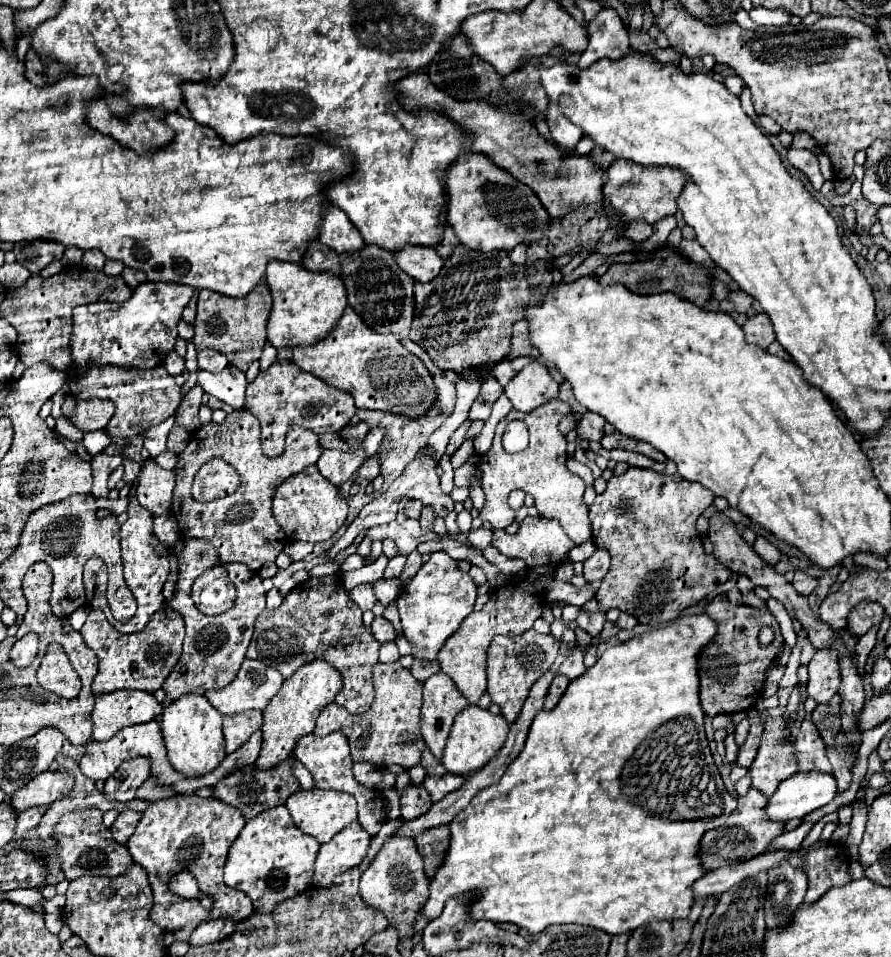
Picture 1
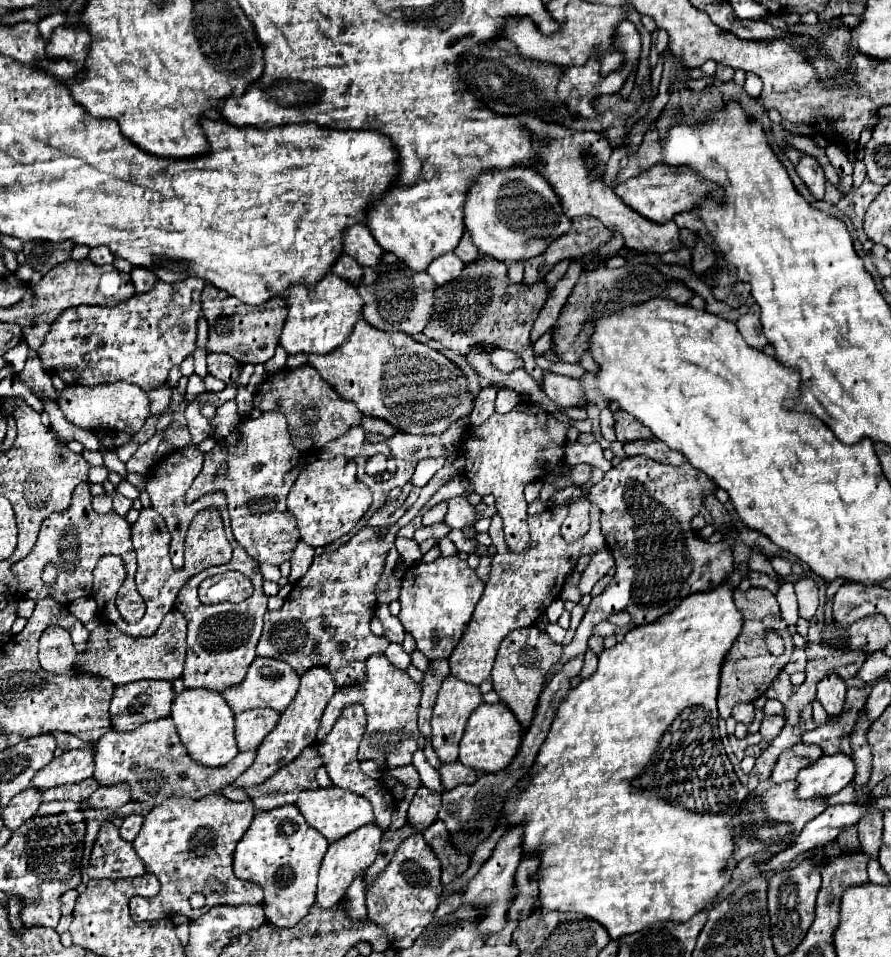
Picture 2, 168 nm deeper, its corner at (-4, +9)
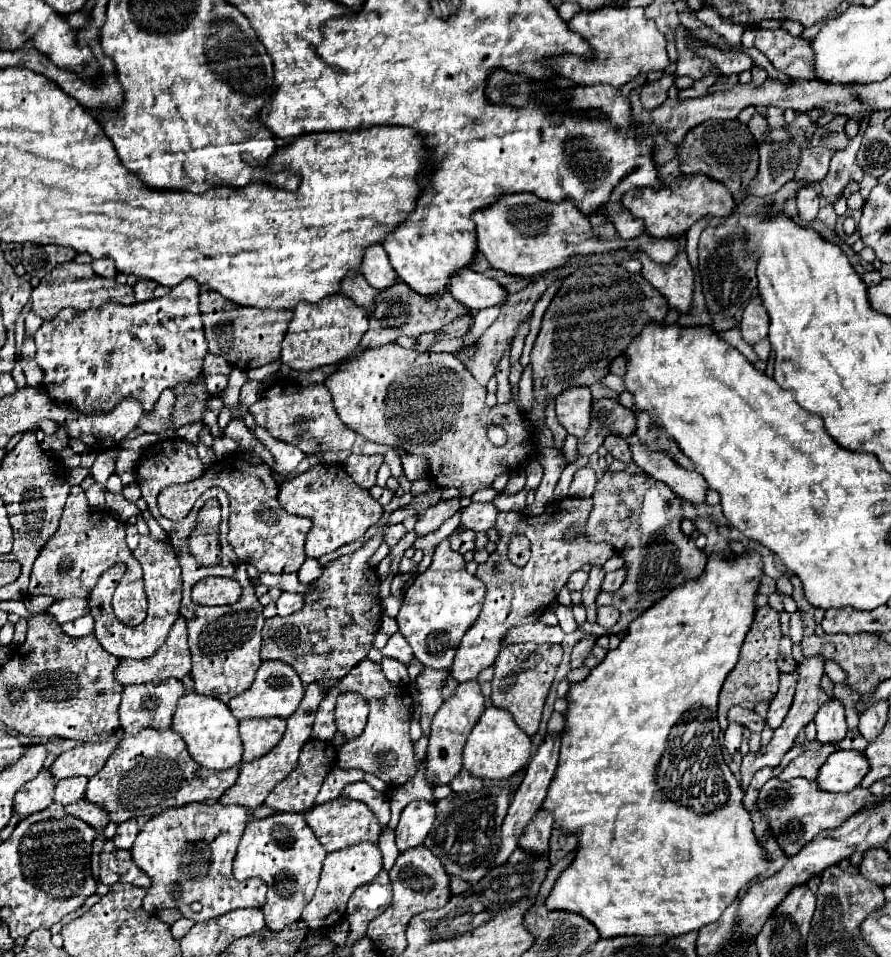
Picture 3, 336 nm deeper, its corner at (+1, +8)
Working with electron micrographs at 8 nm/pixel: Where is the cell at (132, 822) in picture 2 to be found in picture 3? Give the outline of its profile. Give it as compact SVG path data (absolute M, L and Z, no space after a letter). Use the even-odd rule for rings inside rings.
M128 819L128 823L118 825L118 831L114 835L114 843L120 849L130 849L136 835L138 835L138 823L136 823L136 819Z

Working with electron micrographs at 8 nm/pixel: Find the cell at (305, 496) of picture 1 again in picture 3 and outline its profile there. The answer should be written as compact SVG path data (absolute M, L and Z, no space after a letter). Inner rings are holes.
M314 465L308 471L298 473L292 481L282 481L278 501L288 513L312 519L304 547L306 557L314 559L332 553L340 545L360 539L364 531L376 525L384 513L382 505L374 501L368 491L356 485L342 465Z

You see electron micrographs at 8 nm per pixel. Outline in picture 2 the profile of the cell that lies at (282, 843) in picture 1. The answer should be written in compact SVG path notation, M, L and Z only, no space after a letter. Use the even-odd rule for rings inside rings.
M279 806L277 810L261 812L253 818L235 850L235 876L257 882L263 888L263 910L273 926L291 928L305 918L305 914L309 914L315 902L317 874L327 848L329 842L325 842L325 836L317 834L317 830L305 822L297 806Z

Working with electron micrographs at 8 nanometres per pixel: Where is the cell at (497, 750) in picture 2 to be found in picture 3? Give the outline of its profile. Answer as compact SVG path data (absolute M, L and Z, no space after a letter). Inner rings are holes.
M488 705L480 715L480 719L476 721L472 733L468 735L468 741L462 751L462 763L466 771L470 771L480 779L484 777L508 779L510 775L526 767L530 759L530 747L532 747L530 737L514 723L512 715L504 709Z

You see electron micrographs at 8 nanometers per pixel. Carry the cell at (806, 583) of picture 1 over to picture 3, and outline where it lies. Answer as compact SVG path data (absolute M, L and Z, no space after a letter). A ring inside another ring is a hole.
M796 611L792 613L792 619L790 619L790 639L792 643L800 643L802 641L802 611Z

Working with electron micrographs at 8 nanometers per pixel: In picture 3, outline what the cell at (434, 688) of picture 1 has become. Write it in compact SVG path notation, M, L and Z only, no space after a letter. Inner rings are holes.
M466 681L456 687L456 693L450 699L446 699L442 707L438 709L438 713L434 715L432 733L428 739L428 755L426 755L426 761L428 761L426 777L432 783L432 787L448 785L456 777L456 773L462 769L462 747L474 723L478 721L480 713L484 711L484 707L486 707L486 701L480 693L478 681Z

